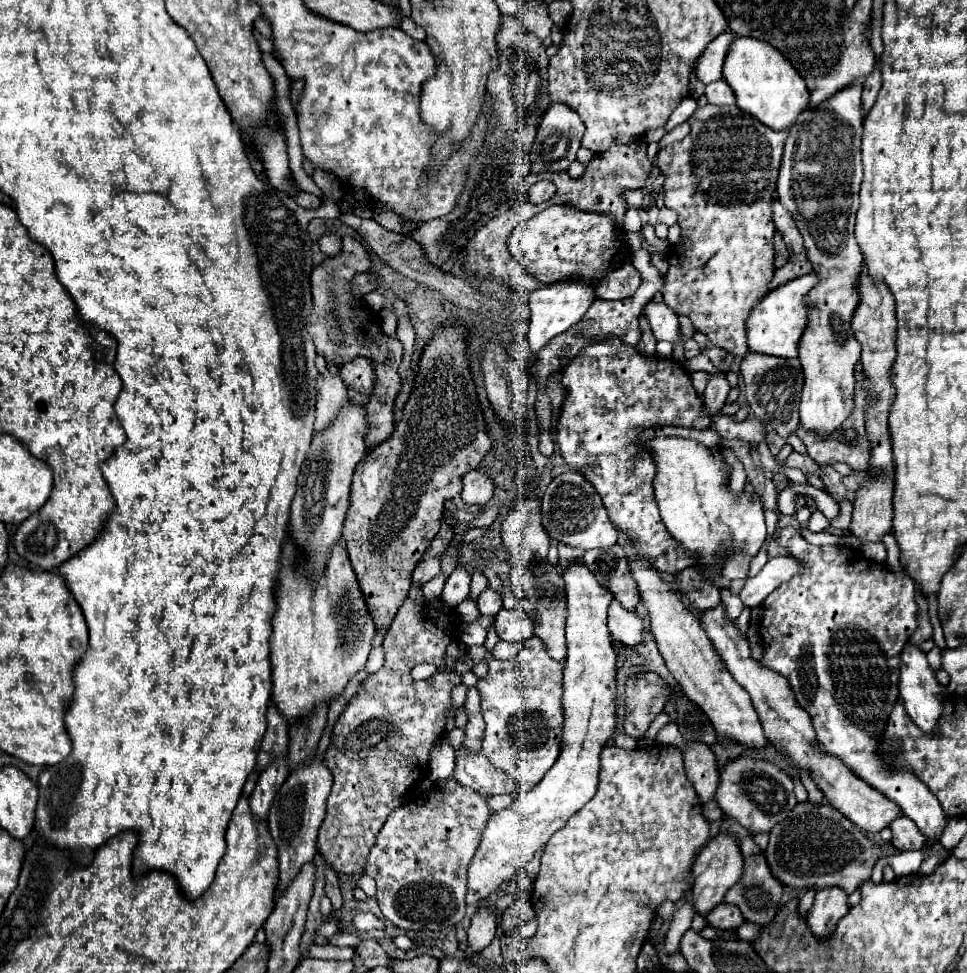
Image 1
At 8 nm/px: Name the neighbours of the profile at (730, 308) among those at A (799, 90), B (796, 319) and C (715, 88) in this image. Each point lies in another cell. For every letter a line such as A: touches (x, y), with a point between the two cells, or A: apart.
A: touches (759, 120)
B: touches (747, 318)
C: touches (720, 105)

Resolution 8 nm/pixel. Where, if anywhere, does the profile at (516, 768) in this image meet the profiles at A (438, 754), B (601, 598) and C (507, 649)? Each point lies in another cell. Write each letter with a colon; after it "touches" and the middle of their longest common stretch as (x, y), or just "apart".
A: apart
B: touches (561, 735)
C: touches (509, 658)

